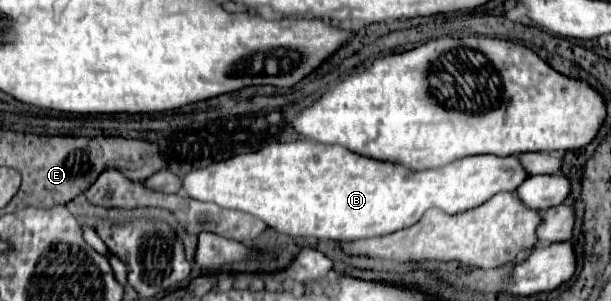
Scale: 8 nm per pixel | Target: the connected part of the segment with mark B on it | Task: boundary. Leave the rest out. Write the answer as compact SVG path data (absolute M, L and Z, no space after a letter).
M297 139L291 143L269 143L259 151L235 155L225 161L211 163L203 169L195 169L181 179L181 195L197 201L211 201L223 209L249 213L283 235L355 241L407 229L415 225L417 219L421 219L421 215L431 207L437 207L449 215L479 207L495 193L515 191L515 187L519 187L525 177L527 175L521 171L521 165L515 157L471 155L443 167L409 171L405 167L375 163L371 159L351 155L351 151L345 151L343 147L323 147L321 143Z

